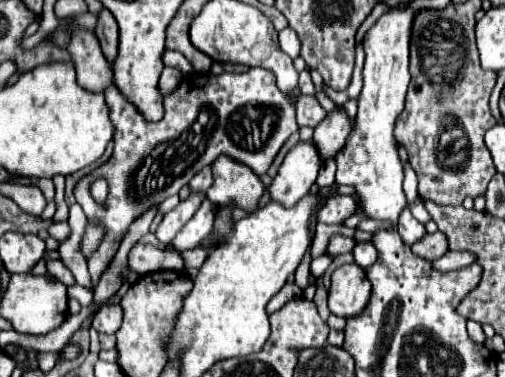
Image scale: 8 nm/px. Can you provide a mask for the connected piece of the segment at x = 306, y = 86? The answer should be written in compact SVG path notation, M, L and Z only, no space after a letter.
M302 71L302 73L300 73L300 91L302 91L302 95L316 97L316 87L314 87L308 71Z

